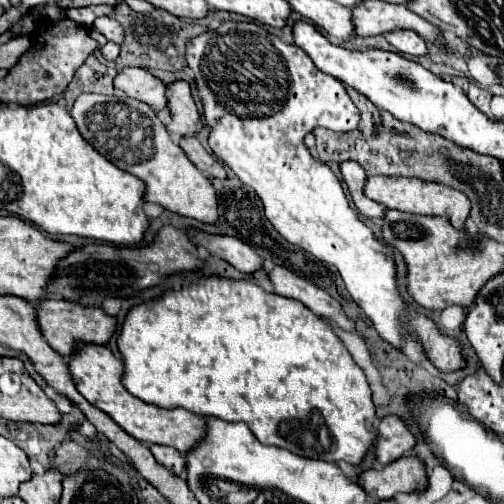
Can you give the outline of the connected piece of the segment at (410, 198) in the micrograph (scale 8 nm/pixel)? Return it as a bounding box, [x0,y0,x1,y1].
[366,177,470,231]

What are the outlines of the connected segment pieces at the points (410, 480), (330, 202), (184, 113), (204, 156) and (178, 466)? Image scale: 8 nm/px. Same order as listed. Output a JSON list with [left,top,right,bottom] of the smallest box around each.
[[358,455,426,501],[186,21,464,371],[168,81,202,137],[178,137,226,179],[148,443,184,477]]

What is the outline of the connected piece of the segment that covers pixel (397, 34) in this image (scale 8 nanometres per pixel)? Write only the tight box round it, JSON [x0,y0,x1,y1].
[384,31,426,55]

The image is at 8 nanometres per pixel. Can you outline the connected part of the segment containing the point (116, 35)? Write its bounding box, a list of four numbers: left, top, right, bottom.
[94,17,122,43]

